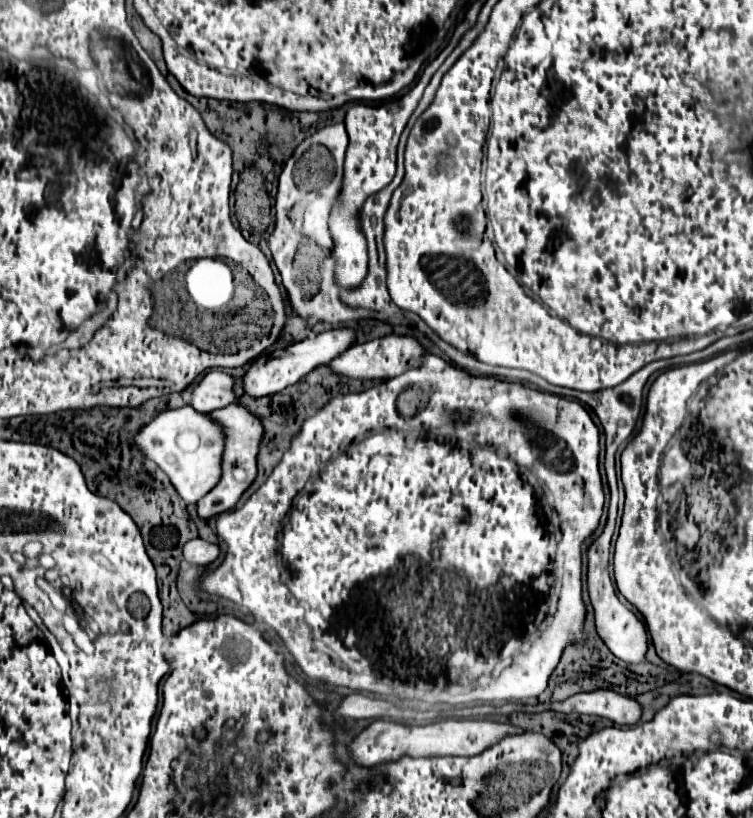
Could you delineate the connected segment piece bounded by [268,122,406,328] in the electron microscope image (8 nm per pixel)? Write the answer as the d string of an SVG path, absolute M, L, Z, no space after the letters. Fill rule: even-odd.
M342 122L322 126L312 136L308 136L306 140L300 142L300 146L288 158L288 162L280 174L278 196L276 196L276 206L274 206L276 208L276 224L274 224L274 230L270 234L268 248L272 252L272 258L274 258L278 272L282 276L282 286L286 288L292 312L296 316L300 316L308 326L330 324L332 328L340 328L338 324L344 324L350 320L382 320L388 324L406 324L406 314L390 300L386 280L384 278L380 278L380 280L370 278L370 276L386 276L386 252L384 252L384 242L382 242L380 232L376 234L378 264L380 264L378 270L370 270L366 280L362 282L362 286L356 290L342 290L342 288L332 284L332 236L328 230L328 214L330 214L334 198L340 192L346 146L348 146L348 134L346 134L346 128Z

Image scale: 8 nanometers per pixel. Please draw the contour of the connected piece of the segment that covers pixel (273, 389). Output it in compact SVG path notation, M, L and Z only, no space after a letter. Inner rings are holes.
M340 328L340 330L330 330L330 332L316 334L316 336L308 336L302 342L296 342L296 344L290 344L286 348L274 350L274 354L268 354L268 356L262 354L252 362L252 366L248 368L248 372L242 378L244 392L252 398L262 398L262 396L276 394L276 392L284 390L286 386L296 384L312 368L316 368L320 364L328 364L332 358L336 358L338 354L348 350L352 342L354 342L354 332L348 330L348 328Z

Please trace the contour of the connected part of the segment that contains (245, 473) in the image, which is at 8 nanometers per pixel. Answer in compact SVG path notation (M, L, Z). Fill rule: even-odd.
M230 404L226 408L210 412L210 420L218 420L218 424L224 430L224 456L222 456L222 478L210 490L206 496L202 496L196 504L196 512L200 518L210 518L220 512L232 510L234 504L240 500L242 492L254 482L256 478L256 454L258 454L258 444L262 438L262 426L260 420L250 414L246 408Z

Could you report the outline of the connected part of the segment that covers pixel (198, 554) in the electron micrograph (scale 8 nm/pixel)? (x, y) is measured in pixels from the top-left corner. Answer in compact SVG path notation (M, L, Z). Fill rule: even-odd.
M194 538L190 542L184 544L182 550L182 560L190 562L190 564L198 564L198 566L206 566L210 562L214 562L220 554L220 548L216 544L210 544L202 538Z

